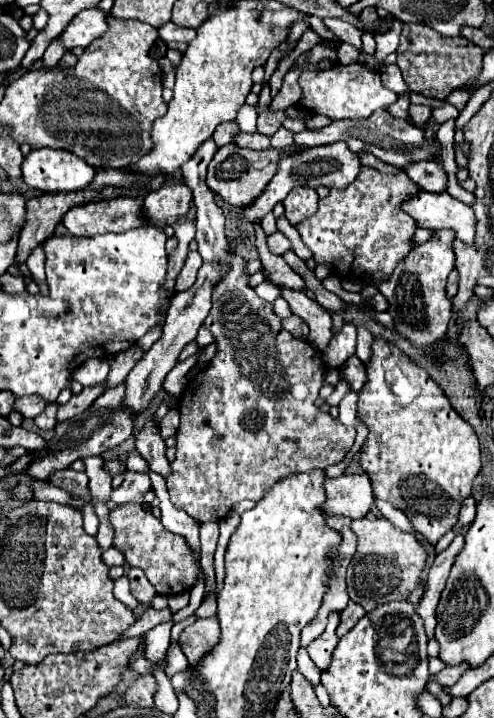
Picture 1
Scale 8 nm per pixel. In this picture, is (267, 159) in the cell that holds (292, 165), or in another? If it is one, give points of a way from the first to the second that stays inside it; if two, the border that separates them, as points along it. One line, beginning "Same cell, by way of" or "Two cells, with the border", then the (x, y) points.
Two cells, with the border (266, 187), (269, 181), (276, 175), (277, 165), (280, 165), (281, 157), (295, 156), (295, 153), (302, 153), (306, 148)

